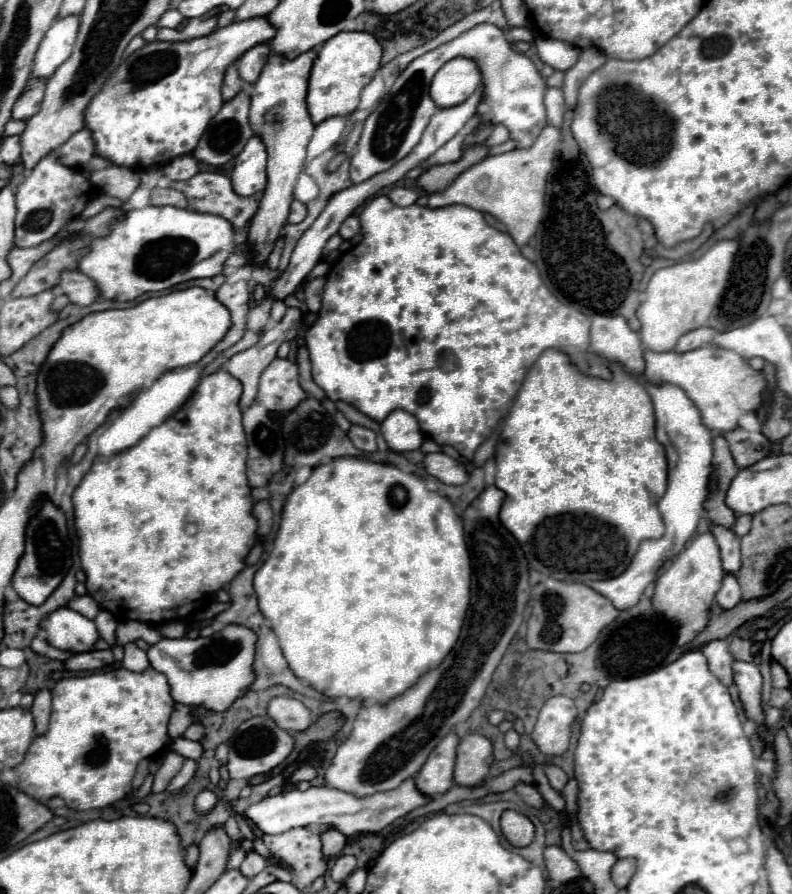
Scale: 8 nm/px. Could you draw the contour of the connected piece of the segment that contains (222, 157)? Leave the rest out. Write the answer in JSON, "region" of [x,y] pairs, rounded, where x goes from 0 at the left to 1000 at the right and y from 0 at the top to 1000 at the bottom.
{"region":[[[306,101],[298,110],[283,114],[280,123],[263,139],[263,145],[258,148],[258,152],[250,159],[250,166],[245,168],[242,174],[250,181],[258,181],[258,183],[270,186],[270,188],[280,188],[283,183],[293,181],[303,172],[303,168],[308,166],[308,161],[321,152],[318,143],[313,139],[313,121],[316,121],[316,107],[311,105],[311,101]]]}

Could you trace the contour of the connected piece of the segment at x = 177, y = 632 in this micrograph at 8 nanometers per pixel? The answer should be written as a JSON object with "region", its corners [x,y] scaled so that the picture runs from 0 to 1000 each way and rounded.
{"region":[[[210,696],[205,702],[202,702],[205,711],[210,714],[230,714],[235,709],[235,700],[230,696]]]}

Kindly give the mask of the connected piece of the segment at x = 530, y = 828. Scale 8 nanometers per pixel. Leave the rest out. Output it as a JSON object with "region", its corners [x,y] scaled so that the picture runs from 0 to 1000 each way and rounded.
{"region":[[[639,906],[634,911],[631,925],[646,946],[667,946],[674,940],[674,922],[652,906]]]}

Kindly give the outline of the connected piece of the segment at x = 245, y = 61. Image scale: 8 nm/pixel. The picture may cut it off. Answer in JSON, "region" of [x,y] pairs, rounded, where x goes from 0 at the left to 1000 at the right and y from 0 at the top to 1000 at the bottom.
{"region":[[[326,49],[326,51],[316,54],[313,58],[308,58],[303,63],[301,72],[298,72],[306,89],[313,92],[313,94],[321,94],[326,89],[328,81],[331,81],[331,76],[333,76],[338,63],[341,63],[341,51],[338,49]]]}

